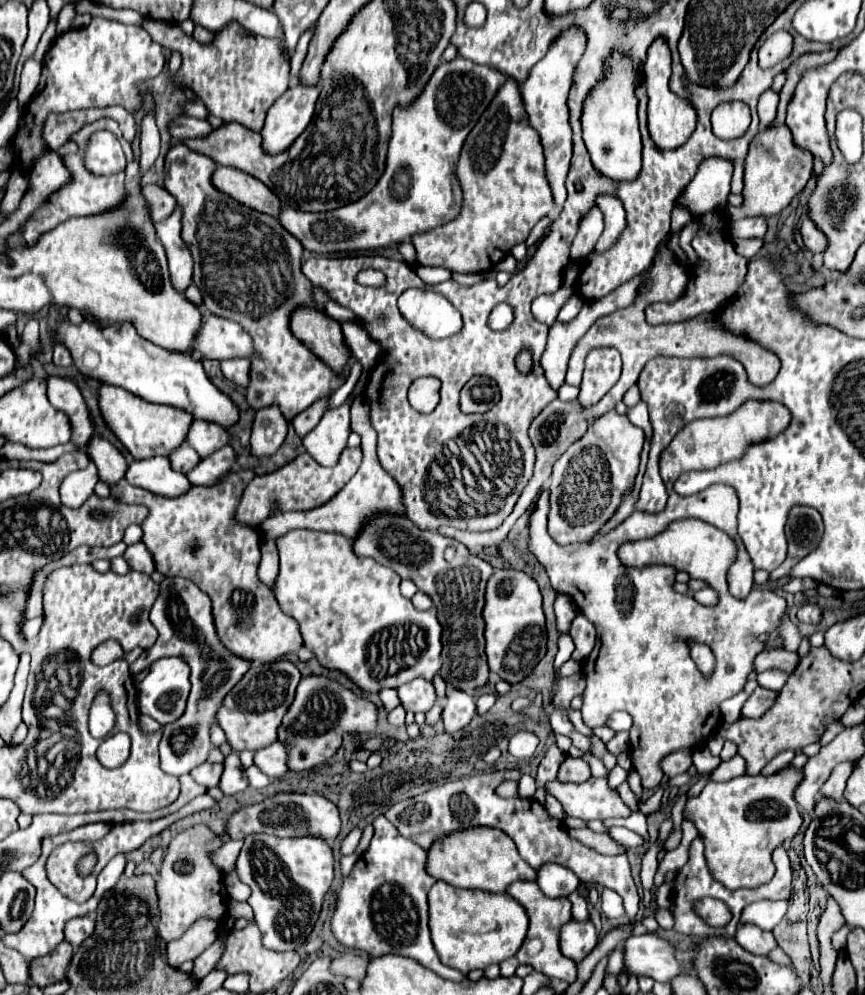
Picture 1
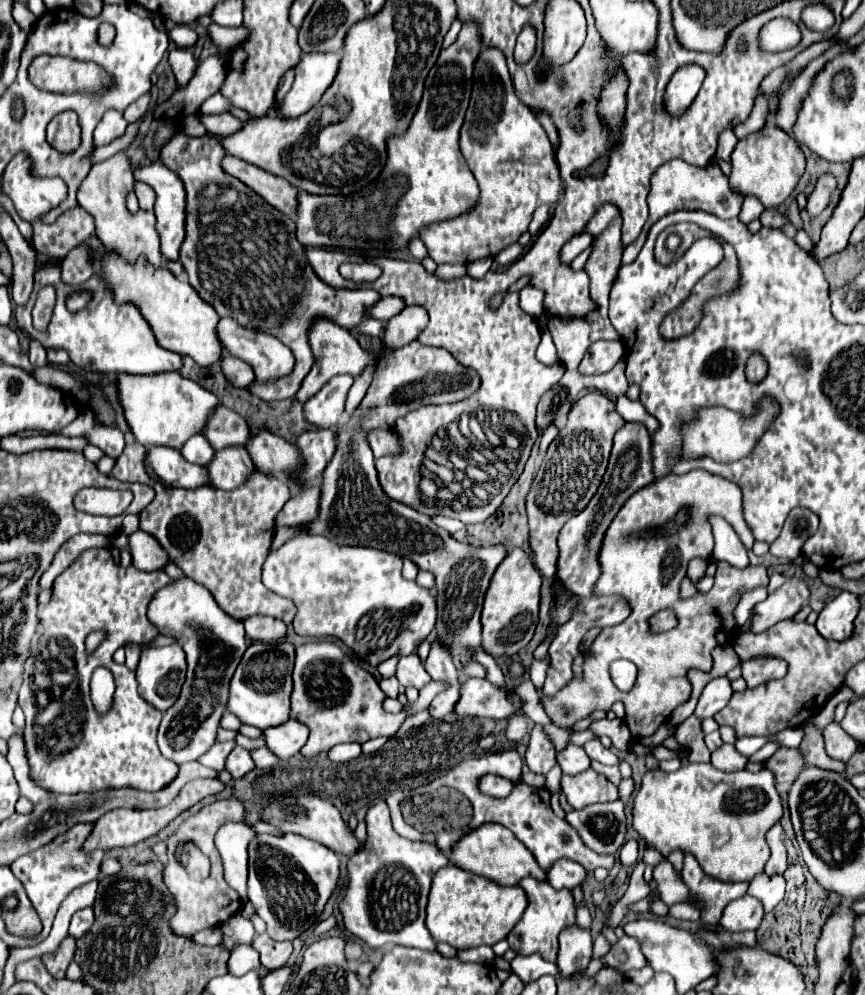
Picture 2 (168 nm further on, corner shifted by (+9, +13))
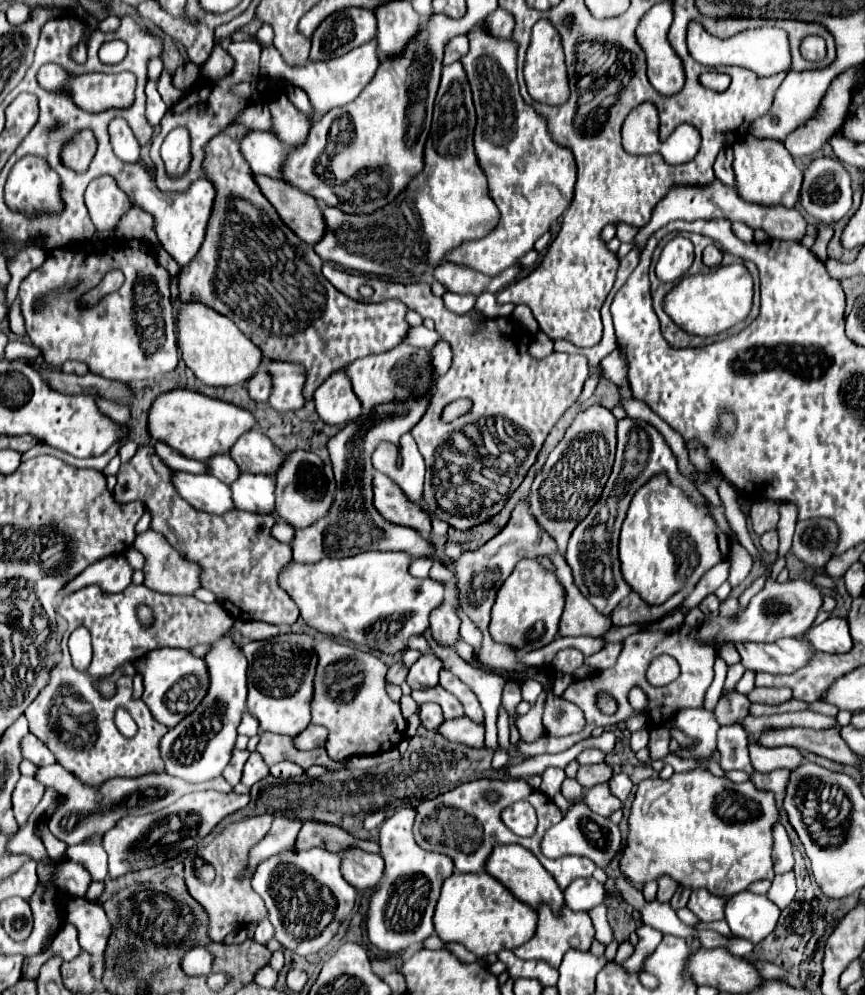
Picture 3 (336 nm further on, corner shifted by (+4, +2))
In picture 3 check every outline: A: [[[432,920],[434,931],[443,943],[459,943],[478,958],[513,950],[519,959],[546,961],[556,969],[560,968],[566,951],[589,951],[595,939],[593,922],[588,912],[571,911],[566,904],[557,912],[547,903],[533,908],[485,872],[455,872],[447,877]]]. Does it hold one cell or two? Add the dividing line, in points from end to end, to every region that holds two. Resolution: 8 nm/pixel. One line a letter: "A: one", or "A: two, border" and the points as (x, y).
A: two, border (537, 908), (538, 920), (534, 934), (513, 950)

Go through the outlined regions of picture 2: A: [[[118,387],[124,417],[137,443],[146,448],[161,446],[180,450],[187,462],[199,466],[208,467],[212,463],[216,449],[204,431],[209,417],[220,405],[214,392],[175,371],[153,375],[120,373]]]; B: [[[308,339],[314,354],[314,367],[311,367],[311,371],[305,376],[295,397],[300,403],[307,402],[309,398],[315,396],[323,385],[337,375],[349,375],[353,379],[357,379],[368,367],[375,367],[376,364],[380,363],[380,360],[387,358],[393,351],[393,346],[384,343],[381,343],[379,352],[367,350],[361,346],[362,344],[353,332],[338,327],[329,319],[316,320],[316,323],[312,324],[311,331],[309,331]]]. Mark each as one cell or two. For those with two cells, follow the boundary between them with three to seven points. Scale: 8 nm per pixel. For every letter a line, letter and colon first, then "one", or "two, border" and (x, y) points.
A: two, border (203, 435), (193, 435), (180, 449)
B: one

